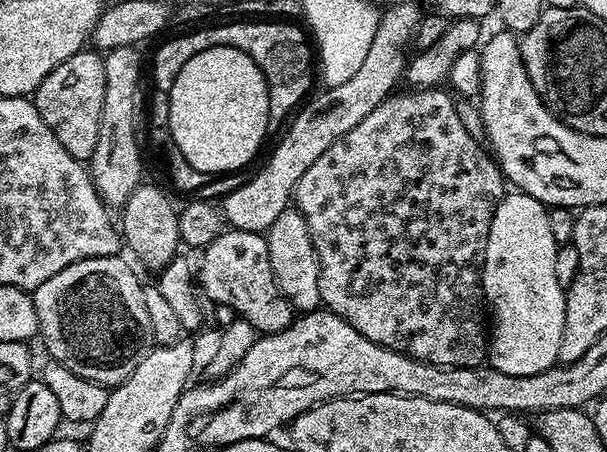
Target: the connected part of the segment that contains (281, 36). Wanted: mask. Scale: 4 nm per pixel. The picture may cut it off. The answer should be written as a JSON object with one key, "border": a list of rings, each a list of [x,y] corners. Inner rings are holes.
{"border":[[[248,19],[248,51],[245,54],[250,55],[254,63],[258,63],[268,84],[269,118],[273,122],[287,122],[297,106],[309,96],[312,77],[314,81],[314,49],[309,34],[301,26],[300,30],[296,23],[284,19],[259,20]]]}

